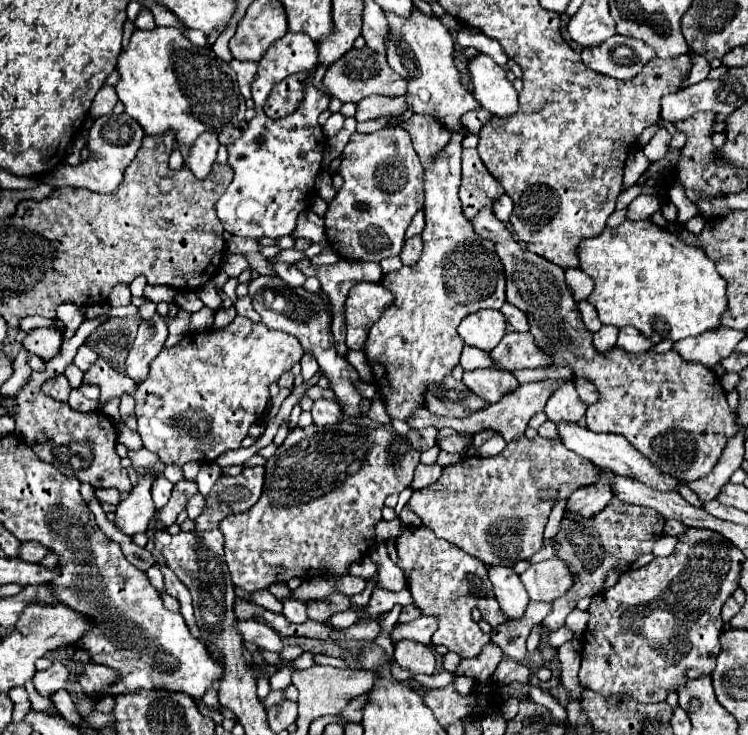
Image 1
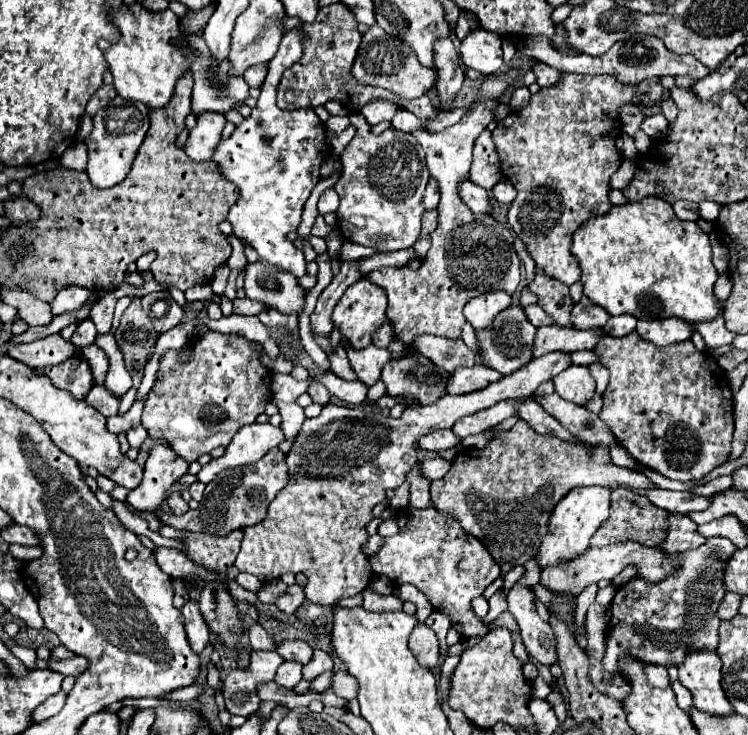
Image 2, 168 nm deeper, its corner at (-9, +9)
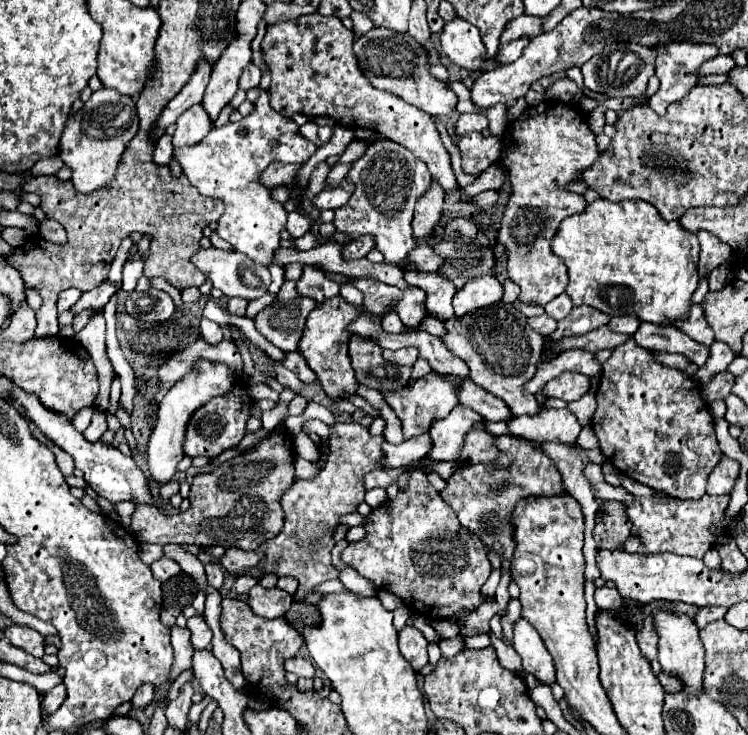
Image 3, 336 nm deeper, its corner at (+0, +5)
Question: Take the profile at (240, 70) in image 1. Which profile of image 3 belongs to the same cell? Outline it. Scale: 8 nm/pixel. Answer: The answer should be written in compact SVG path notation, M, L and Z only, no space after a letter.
M248 64L248 66L242 70L242 76L240 76L238 86L240 86L242 90L258 88L258 84L260 84L260 76L262 76L262 72L258 70L258 66L256 66L256 64Z

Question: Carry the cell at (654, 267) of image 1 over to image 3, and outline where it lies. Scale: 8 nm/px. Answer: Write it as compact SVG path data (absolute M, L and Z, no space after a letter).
M594 200L592 204L588 204L584 208L582 214L574 214L574 216L568 216L560 222L558 226L558 232L552 240L552 250L556 256L560 256L568 268L568 286L566 286L566 294L570 296L572 304L574 306L592 306L604 314L610 314L610 316L624 316L624 314L636 314L642 322L652 322L652 324L662 324L664 320L678 320L678 318L686 318L688 316L688 308L690 308L690 298L692 298L692 292L698 288L698 270L696 270L696 260L698 260L698 252L700 252L700 246L698 246L698 238L696 234L690 234L686 232L678 222L666 222L662 220L662 216L658 214L658 210L644 202L644 200L626 200L626 202L610 202L610 200Z

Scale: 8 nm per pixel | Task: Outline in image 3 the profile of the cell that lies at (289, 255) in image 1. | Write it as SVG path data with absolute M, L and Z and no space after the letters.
M284 282L276 294L278 306L264 308L254 318L256 330L282 352L298 350L298 340L302 338L306 316L312 312L312 306L298 306L300 300L296 298L296 282Z

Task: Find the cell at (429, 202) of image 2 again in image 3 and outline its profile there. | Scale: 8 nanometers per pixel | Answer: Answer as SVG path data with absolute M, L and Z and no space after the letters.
M416 160L416 166L414 166L414 184L418 188L418 196L422 196L426 192L430 182L432 182L432 176L430 176L426 164L422 160Z

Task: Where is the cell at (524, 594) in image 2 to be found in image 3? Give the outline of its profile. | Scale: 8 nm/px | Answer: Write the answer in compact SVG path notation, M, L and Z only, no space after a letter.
M520 618L514 624L514 640L512 640L512 646L522 656L524 672L532 674L540 684L552 686L556 682L552 656L546 650L546 646L544 646L542 638L538 636L538 632L530 626L530 622L526 622L526 620Z

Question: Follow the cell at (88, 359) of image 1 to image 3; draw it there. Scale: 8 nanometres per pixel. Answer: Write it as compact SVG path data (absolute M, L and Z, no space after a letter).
M90 308L90 310L86 310L86 312L80 312L78 316L74 316L74 322L72 322L74 330L76 330L76 332L78 332L78 330L82 330L82 328L88 324L88 320L90 320L94 314L98 314L98 312L102 312L102 308L100 308L100 310L94 310L94 308Z

